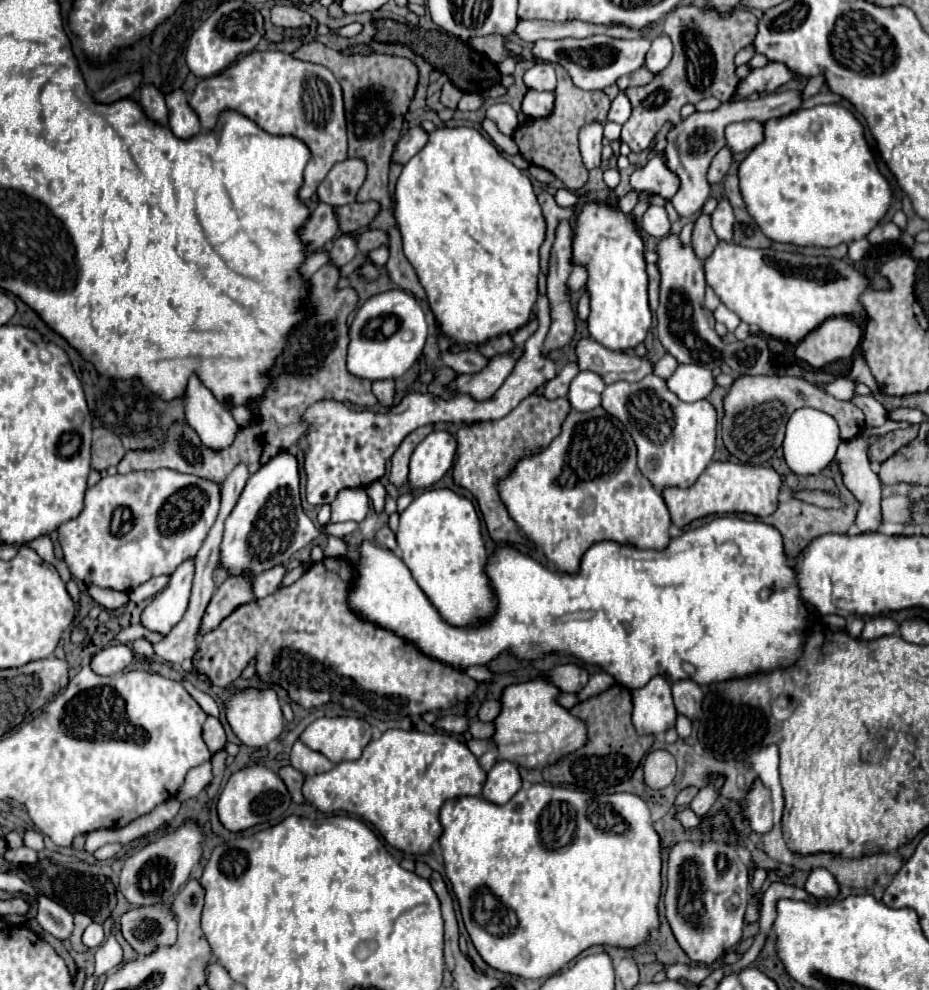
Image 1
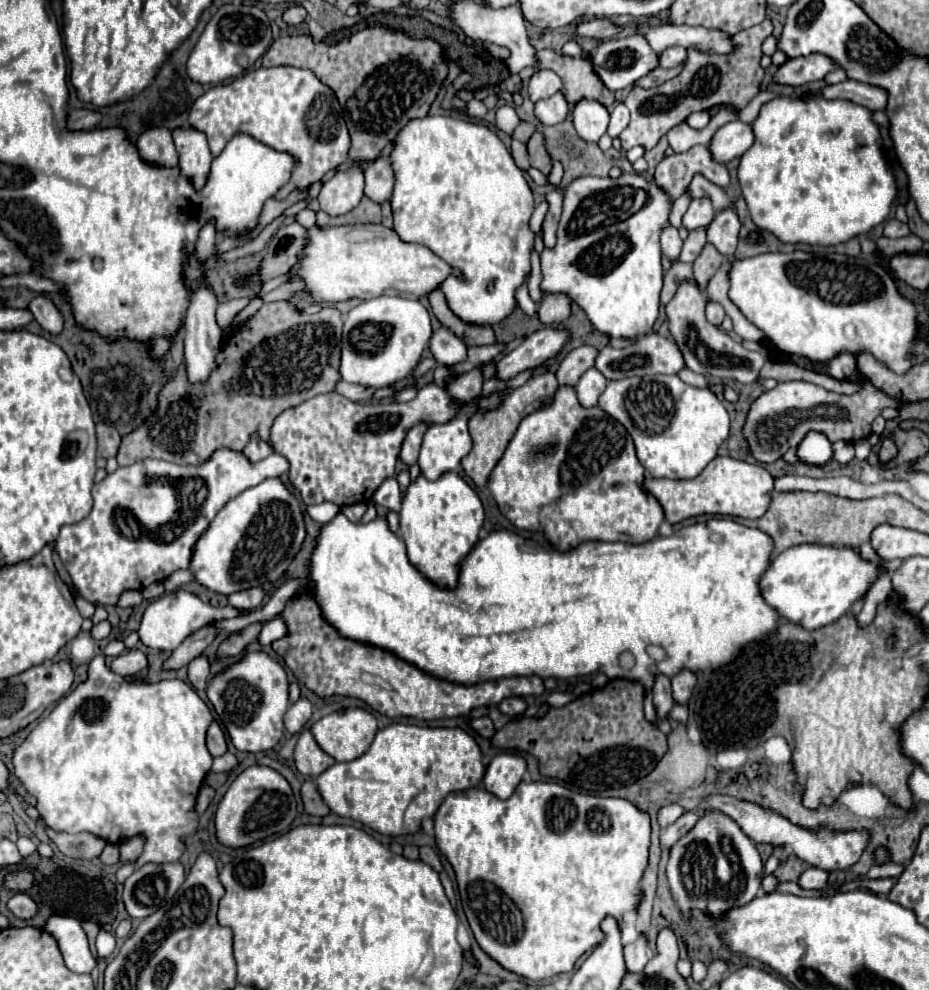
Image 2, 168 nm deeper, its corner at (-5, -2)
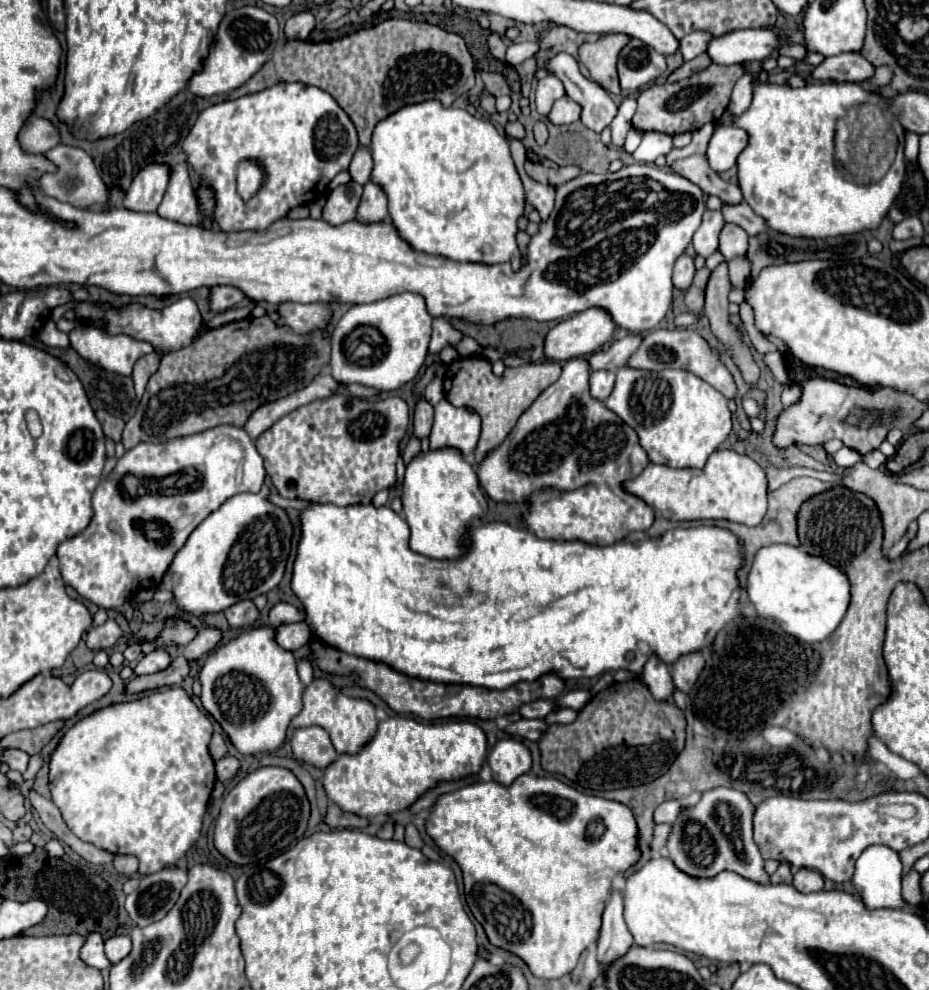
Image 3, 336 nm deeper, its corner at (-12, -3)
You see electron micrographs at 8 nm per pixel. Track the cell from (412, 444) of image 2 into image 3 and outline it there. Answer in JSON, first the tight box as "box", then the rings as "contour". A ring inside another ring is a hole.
{"box":[414,399,432,439],"contour":[[[424,399],[418,401],[416,413],[414,413],[414,437],[416,439],[428,439],[432,429],[432,419],[430,419],[430,403]]]}

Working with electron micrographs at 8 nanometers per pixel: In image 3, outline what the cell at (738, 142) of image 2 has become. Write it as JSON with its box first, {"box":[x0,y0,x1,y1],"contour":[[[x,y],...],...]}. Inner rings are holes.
{"box":[708,125,748,173],"contour":[[[722,125],[714,131],[708,145],[708,163],[716,173],[728,171],[748,145],[748,133],[734,125]]]}

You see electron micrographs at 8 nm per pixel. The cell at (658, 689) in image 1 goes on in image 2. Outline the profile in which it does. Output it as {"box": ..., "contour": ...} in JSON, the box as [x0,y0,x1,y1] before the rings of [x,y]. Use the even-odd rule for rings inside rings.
{"box":[653,674,675,718],"contour":[[[657,674],[655,676],[655,684],[653,684],[653,706],[657,710],[659,718],[665,718],[671,708],[673,708],[675,700],[671,694],[671,682],[665,674]]]}

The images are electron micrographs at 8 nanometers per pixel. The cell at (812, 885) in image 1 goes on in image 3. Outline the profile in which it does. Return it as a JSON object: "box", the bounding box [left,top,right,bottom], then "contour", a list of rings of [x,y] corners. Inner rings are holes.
{"box":[792,869,824,893],"contour":[[[800,869],[794,875],[792,885],[800,891],[800,893],[814,893],[814,891],[822,891],[824,889],[824,877],[812,869]]]}

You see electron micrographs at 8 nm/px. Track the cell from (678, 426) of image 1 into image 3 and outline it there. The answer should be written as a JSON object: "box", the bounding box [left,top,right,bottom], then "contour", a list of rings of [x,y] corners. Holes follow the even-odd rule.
{"box":[604,367,732,469],"contour":[[[622,367],[616,371],[616,385],[604,405],[624,423],[636,429],[640,445],[652,463],[672,469],[702,469],[708,457],[732,431],[728,399],[712,385],[684,369],[640,371]]]}

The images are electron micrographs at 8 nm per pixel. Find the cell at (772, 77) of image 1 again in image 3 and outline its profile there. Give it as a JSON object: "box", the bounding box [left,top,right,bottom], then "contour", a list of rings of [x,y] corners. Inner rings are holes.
{"box":[812,53,874,83],"contour":[[[840,53],[826,57],[812,71],[812,79],[818,81],[852,81],[862,83],[872,77],[874,67],[860,53]]]}

